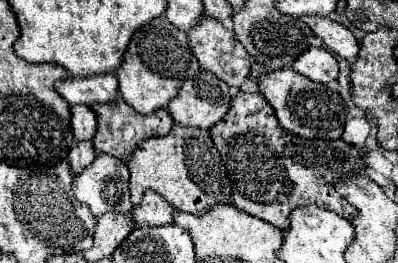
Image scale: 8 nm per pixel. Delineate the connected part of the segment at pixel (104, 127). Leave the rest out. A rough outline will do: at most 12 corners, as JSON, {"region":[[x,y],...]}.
{"region":[[123,99],[91,107],[93,147],[127,161],[137,143],[167,135],[167,109],[139,115]]}

